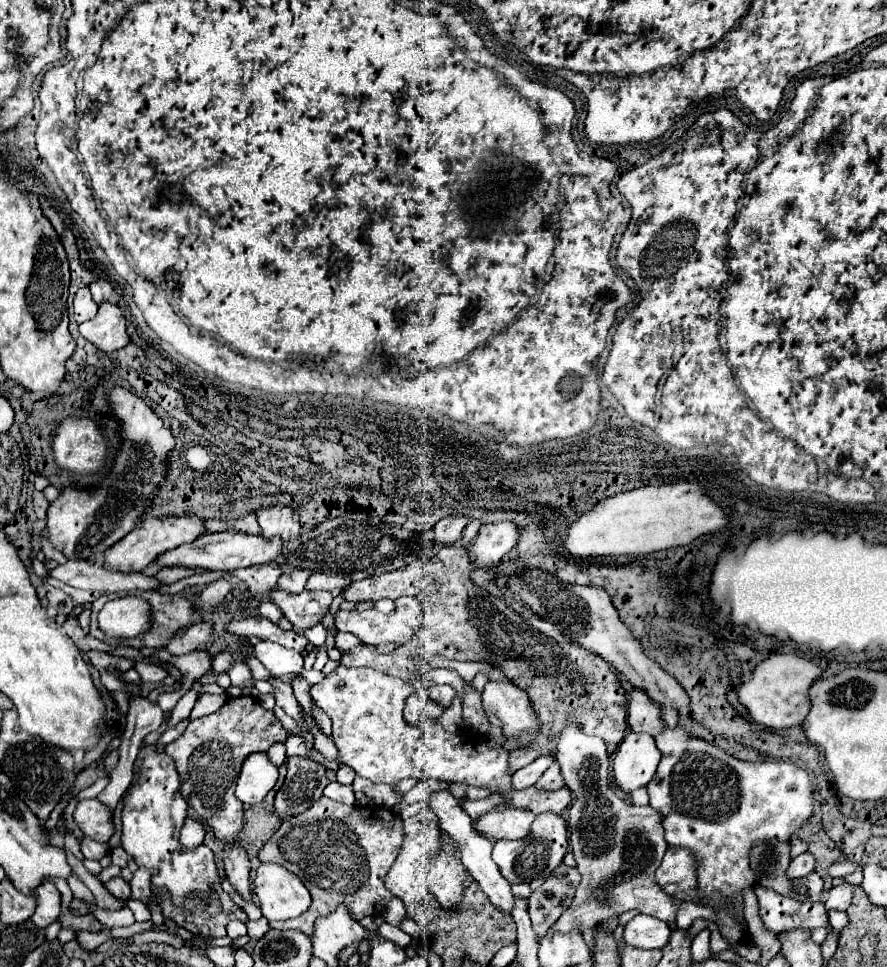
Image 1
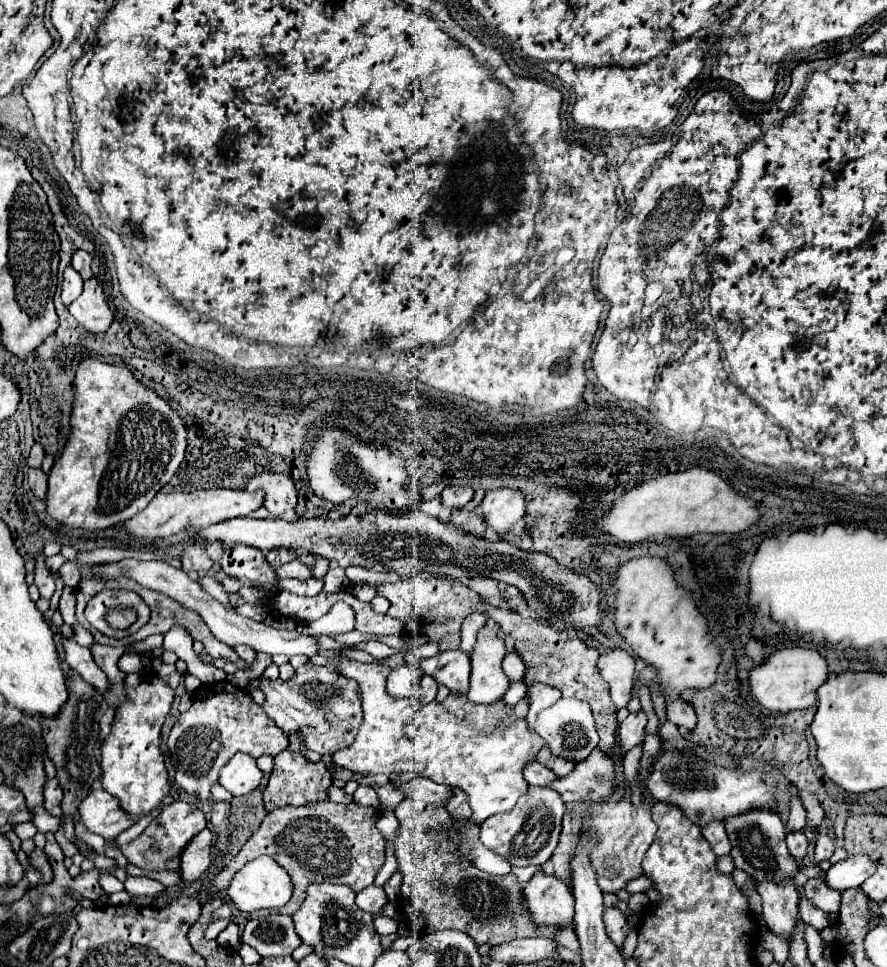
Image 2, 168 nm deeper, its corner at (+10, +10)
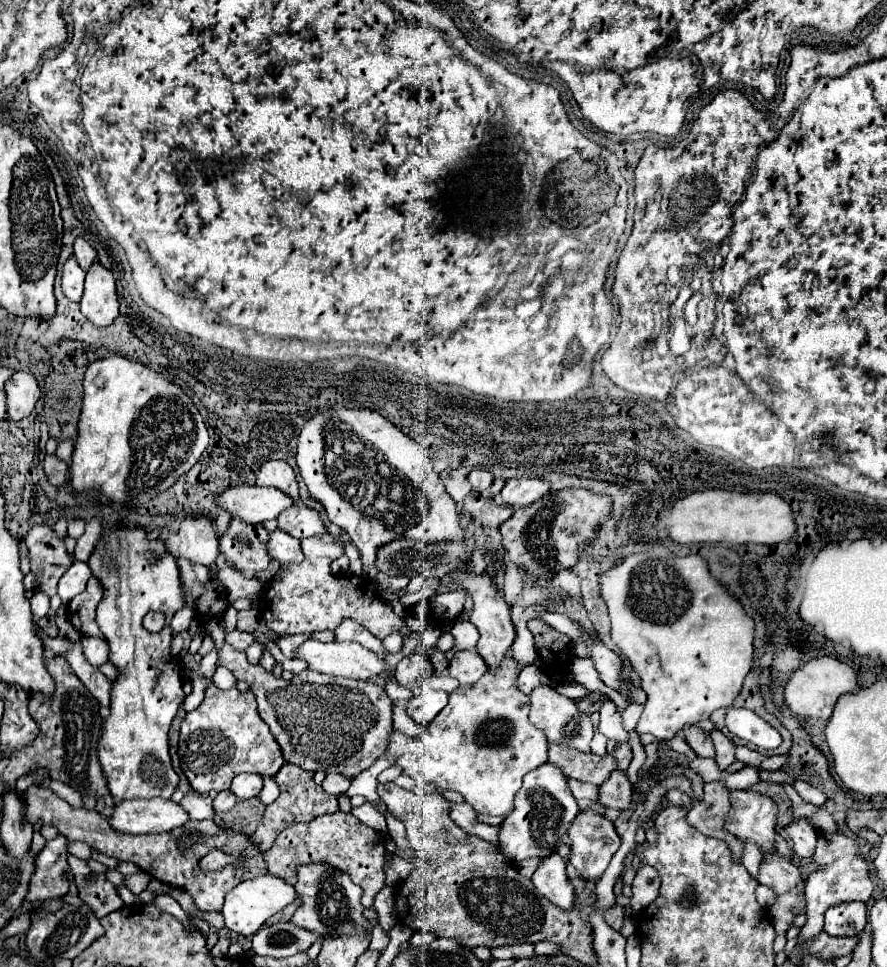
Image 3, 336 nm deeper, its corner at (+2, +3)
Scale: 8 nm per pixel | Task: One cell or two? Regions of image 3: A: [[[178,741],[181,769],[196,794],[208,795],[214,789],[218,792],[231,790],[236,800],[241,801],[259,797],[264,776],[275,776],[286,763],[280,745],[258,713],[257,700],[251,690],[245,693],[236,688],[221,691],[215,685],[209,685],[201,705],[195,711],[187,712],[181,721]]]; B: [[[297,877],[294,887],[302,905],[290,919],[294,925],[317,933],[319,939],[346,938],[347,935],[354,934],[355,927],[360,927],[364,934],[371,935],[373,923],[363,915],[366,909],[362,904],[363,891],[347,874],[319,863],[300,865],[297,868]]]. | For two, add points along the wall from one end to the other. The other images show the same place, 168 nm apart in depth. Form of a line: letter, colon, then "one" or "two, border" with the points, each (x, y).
A: two, border (263, 776), (256, 772), (240, 772), (231, 781), (230, 789)
B: one

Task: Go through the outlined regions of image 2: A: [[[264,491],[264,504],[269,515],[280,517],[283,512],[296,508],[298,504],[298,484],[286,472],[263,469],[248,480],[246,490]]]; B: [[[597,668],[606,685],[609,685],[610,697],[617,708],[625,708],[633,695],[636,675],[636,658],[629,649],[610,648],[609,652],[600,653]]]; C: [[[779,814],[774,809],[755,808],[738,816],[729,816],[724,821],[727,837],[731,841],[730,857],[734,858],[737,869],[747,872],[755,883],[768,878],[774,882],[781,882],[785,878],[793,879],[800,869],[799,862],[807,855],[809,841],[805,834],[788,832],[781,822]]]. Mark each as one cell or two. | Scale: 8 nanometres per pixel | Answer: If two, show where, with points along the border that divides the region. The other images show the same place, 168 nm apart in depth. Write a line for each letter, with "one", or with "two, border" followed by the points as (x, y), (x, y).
A: one
B: one
C: two, border (786, 831), (784, 835), (786, 847), (788, 852), (798, 862)

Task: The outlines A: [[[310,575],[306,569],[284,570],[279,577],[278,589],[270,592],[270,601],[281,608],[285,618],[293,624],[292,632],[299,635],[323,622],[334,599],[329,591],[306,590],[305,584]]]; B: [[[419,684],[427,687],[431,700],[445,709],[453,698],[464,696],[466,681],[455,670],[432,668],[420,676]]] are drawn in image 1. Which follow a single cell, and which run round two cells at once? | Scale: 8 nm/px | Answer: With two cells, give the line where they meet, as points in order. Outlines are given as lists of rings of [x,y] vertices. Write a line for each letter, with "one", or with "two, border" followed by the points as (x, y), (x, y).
A: two, border (277, 589), (283, 589), (288, 593), (297, 593), (305, 590)
B: two, border (428, 689), (435, 684), (446, 683), (450, 684), (458, 694)

